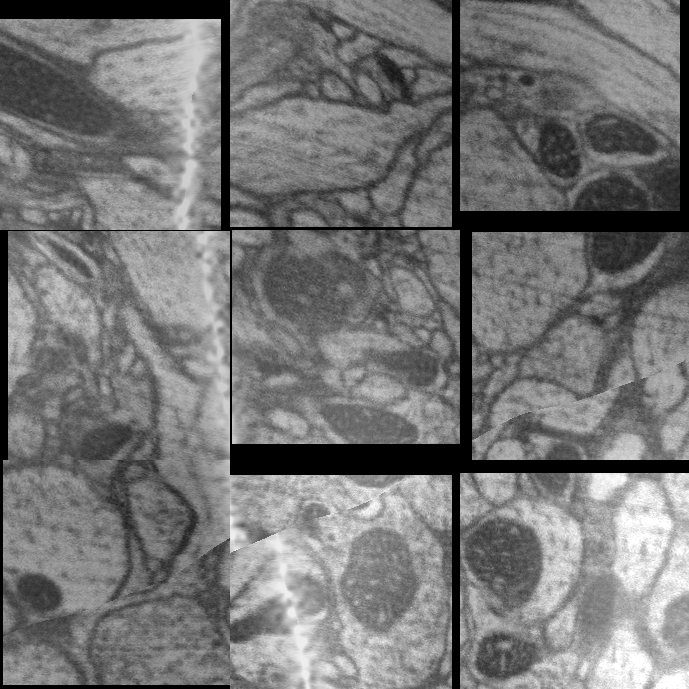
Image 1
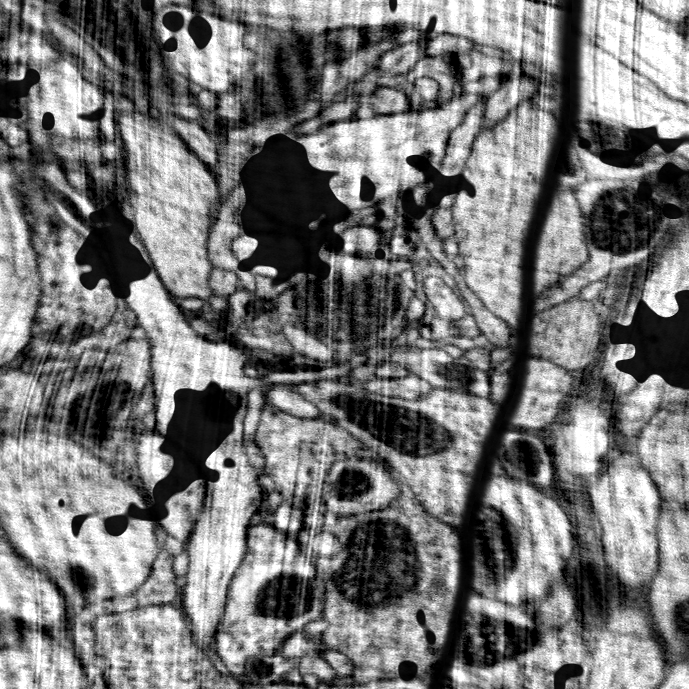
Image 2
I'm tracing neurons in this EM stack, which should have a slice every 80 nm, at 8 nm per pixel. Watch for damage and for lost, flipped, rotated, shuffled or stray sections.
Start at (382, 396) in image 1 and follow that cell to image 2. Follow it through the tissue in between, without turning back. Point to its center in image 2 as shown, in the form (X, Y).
(412, 387)

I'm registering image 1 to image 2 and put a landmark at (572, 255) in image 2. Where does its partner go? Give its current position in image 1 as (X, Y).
(572, 275)

